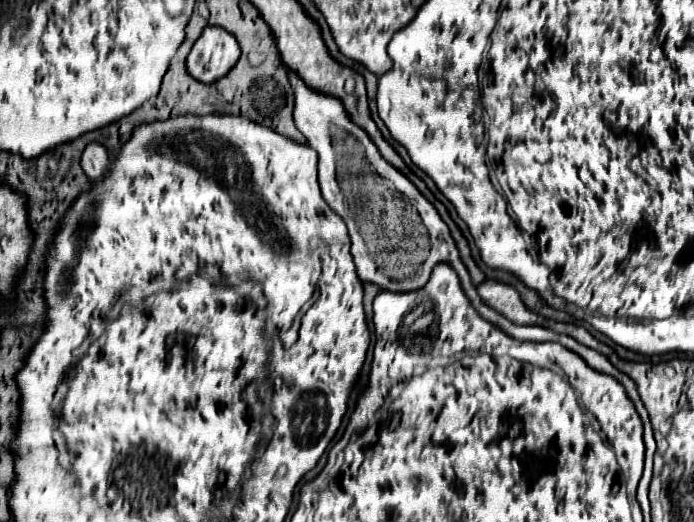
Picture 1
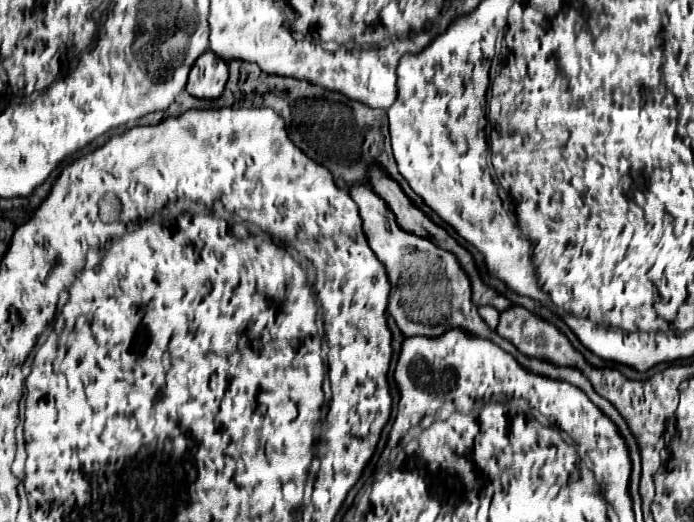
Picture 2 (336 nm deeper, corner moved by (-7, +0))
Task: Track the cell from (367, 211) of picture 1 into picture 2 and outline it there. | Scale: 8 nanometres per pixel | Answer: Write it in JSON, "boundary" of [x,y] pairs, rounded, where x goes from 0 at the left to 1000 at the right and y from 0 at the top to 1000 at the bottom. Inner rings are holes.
{"boundary":[[[512,356],[512,360],[506,360],[506,379],[517,395],[532,471],[543,487],[543,494],[555,506],[561,536],[563,536],[563,575],[561,575],[558,594],[569,609],[572,625],[578,628],[578,636],[586,648],[589,644],[635,644],[635,636],[644,636],[647,628],[664,628],[690,648],[710,651],[722,670],[733,674],[762,713],[777,716],[777,720],[791,720],[794,728],[814,728],[814,732],[826,736],[829,743],[840,747],[866,789],[883,789],[883,774],[878,774],[872,762],[860,759],[860,751],[854,747],[849,728],[831,705],[808,705],[808,701],[797,701],[791,693],[762,690],[736,655],[722,648],[716,636],[705,632],[705,625],[690,605],[687,586],[679,579],[676,533],[670,529],[670,521],[664,517],[661,502],[656,498],[656,490],[650,483],[630,475],[615,456],[604,456],[598,448],[578,441],[566,418],[566,406],[561,402],[561,395],[535,360]]]}

